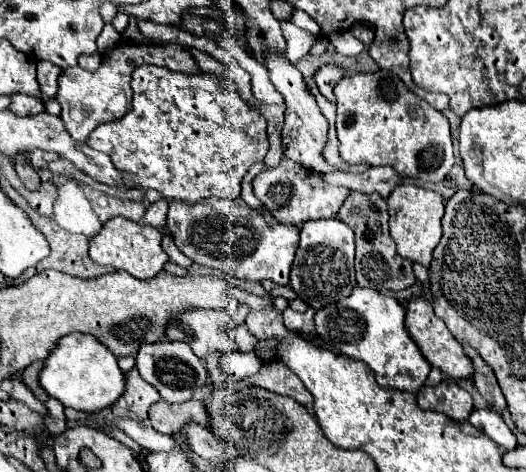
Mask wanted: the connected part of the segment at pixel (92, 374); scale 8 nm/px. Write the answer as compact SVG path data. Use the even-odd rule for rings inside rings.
M68 334L46 358L40 372L40 384L48 392L48 396L58 398L64 406L98 412L112 406L124 394L126 376L118 368L116 356L110 354L110 350L102 342L96 342L96 338L92 338L90 334Z

